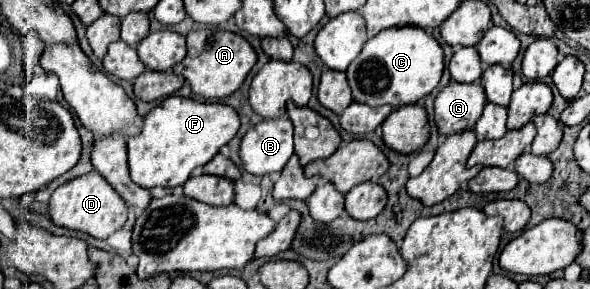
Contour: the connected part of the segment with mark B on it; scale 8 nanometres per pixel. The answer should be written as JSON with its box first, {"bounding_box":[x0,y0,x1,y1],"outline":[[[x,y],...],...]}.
{"bounding_box":[241,118,293,174],"outline":[[[289,118],[255,124],[241,142],[241,160],[251,174],[281,172],[293,156],[293,124]]]}

